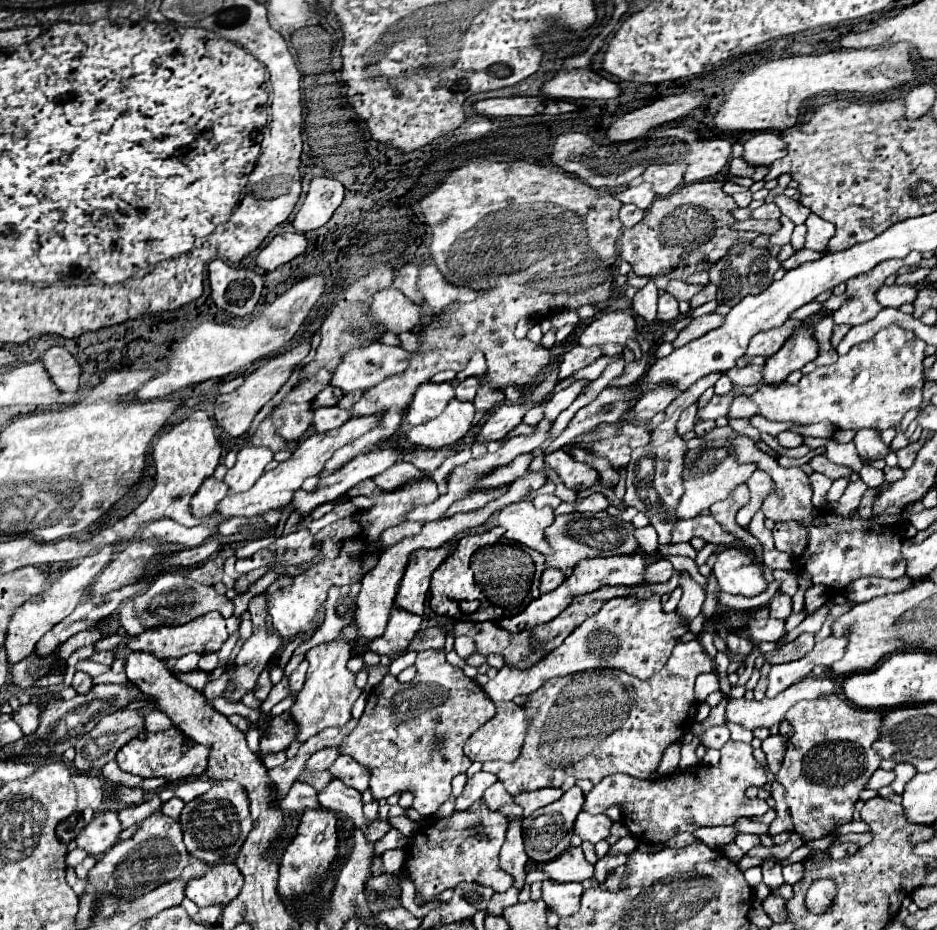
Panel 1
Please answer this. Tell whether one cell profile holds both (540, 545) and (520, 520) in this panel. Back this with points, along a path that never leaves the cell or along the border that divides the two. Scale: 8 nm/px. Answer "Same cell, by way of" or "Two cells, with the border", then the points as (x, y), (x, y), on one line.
Same cell, by way of (531, 532)

